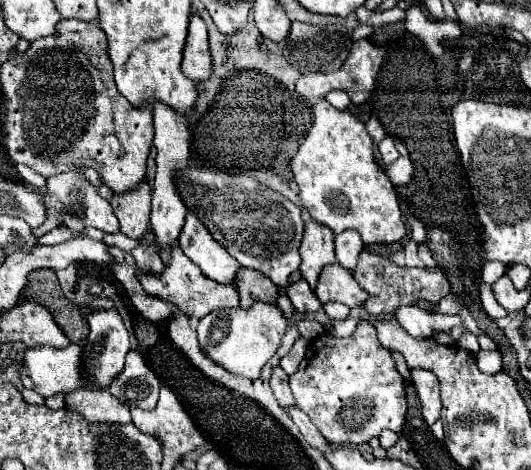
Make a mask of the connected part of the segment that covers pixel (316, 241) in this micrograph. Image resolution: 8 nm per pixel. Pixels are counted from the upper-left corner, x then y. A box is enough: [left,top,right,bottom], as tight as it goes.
[300,221,334,287]

